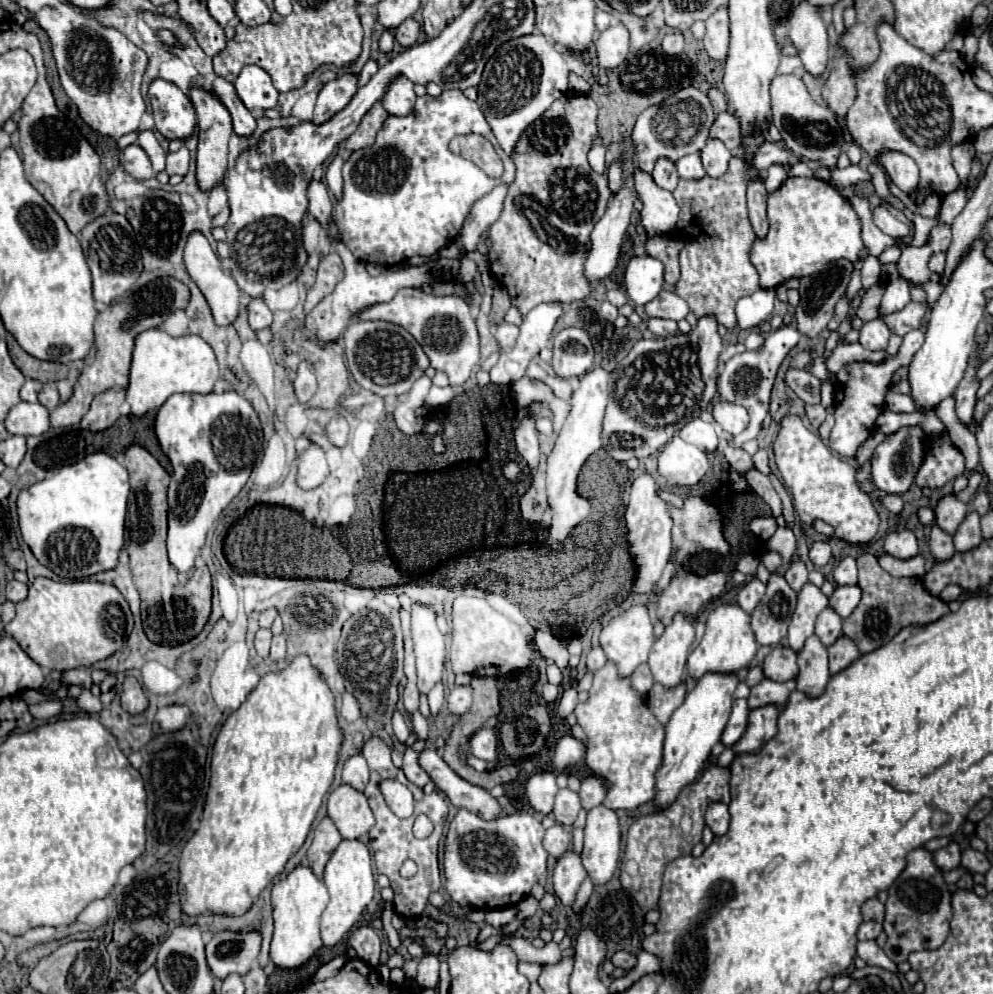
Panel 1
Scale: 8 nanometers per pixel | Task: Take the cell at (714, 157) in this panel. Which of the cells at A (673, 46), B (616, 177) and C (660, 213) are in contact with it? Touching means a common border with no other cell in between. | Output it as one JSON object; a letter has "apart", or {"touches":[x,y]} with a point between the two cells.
{"A":"apart","B":"apart","C":"apart"}

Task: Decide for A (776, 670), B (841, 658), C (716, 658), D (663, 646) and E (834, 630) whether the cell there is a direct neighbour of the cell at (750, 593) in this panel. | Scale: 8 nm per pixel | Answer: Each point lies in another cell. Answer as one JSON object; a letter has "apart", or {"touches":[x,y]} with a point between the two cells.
{"A":"apart","B":"apart","C":{"touches":[743,609]},"D":"apart","E":"apart"}

